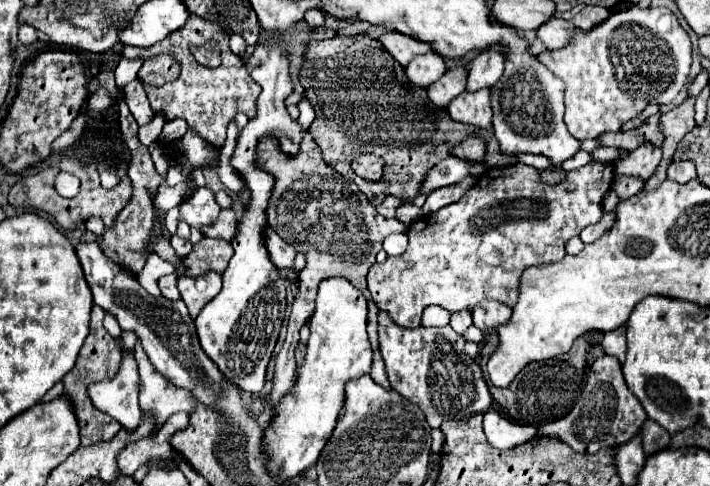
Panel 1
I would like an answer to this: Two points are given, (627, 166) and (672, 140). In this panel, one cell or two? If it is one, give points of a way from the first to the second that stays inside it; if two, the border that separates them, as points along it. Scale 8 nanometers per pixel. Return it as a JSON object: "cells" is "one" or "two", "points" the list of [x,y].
{"cells":"two","points":[[645,184],[656,173],[662,162],[663,151],[661,148]]}

